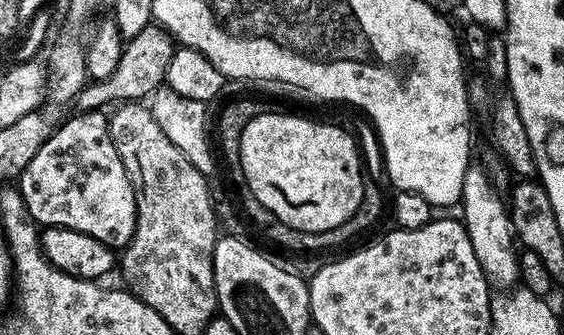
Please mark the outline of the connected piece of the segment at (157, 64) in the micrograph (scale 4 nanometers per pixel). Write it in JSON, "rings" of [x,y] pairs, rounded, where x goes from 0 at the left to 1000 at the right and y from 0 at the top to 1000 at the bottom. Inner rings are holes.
{"rings":[[[277,72],[261,75],[243,107],[220,128],[211,191],[193,233],[160,242],[137,278],[135,325],[144,334],[179,328],[186,316],[199,319],[230,299],[262,296],[289,257],[309,158],[310,125],[300,93]]]}

